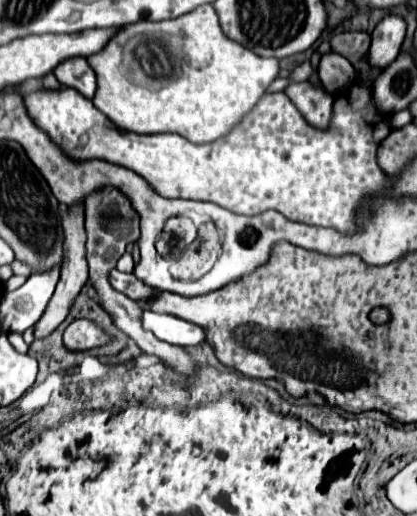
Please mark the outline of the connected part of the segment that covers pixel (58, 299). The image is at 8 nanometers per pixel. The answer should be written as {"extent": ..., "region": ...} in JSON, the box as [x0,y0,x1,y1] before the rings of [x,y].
{"extent":[35,201,89,337],"region":[[[81,201],[67,209],[67,215],[63,217],[63,231],[65,231],[65,243],[63,243],[65,259],[63,259],[63,267],[61,267],[61,279],[57,283],[57,289],[55,289],[43,317],[35,325],[35,337],[47,337],[49,333],[53,333],[63,323],[63,319],[69,313],[73,299],[79,295],[81,287],[89,279],[87,277],[87,261],[85,261],[85,227],[83,227],[83,203]]]}

